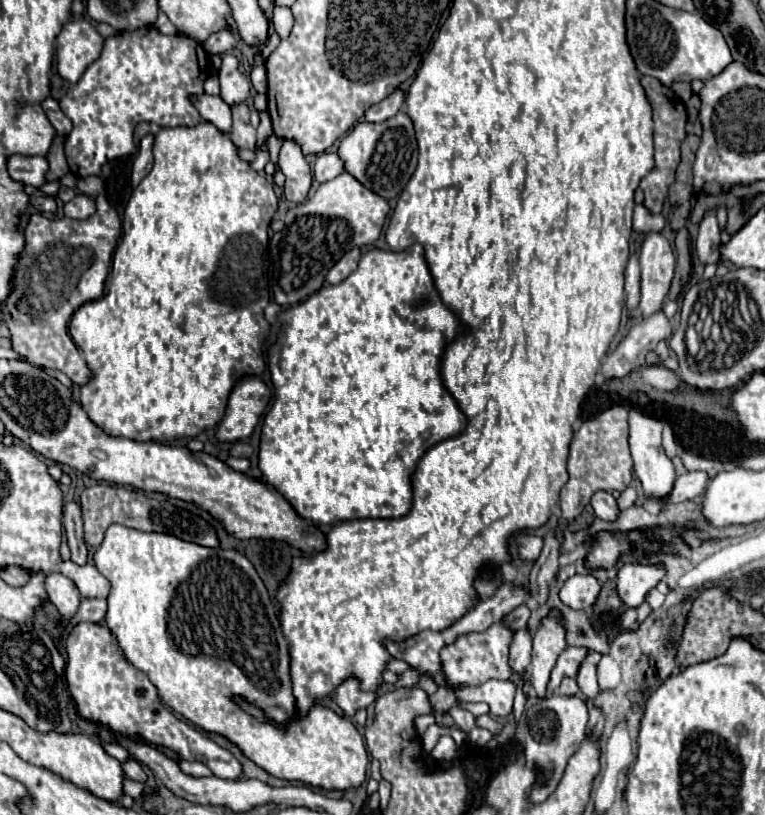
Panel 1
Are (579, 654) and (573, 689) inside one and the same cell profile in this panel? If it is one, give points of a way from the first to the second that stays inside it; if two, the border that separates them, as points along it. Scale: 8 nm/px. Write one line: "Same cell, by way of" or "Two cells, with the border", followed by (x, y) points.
Two cells, with the border (555, 693), (556, 690), (559, 688), (559, 685), (561, 685), (561, 681), (564, 680), (565, 677), (576, 678)

